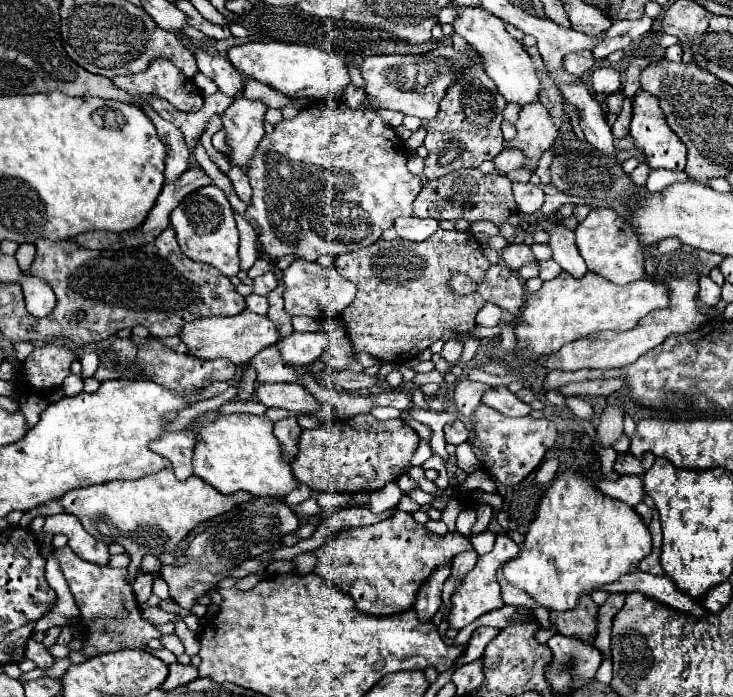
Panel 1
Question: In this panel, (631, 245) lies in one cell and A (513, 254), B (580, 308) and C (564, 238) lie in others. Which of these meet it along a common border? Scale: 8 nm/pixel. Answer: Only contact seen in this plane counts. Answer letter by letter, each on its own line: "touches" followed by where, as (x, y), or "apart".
A: apart
B: touches (612, 281)
C: touches (580, 252)

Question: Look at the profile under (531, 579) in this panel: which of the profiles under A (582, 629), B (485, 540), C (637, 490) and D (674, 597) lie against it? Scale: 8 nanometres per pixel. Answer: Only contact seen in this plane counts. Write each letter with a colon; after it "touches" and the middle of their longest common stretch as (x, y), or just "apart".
A: touches (573, 607)
B: apart
C: touches (613, 497)
D: touches (617, 579)

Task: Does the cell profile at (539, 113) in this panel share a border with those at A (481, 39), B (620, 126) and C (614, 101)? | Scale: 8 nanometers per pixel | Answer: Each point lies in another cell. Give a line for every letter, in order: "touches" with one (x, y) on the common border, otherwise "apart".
A: touches (530, 102)
B: apart
C: apart

